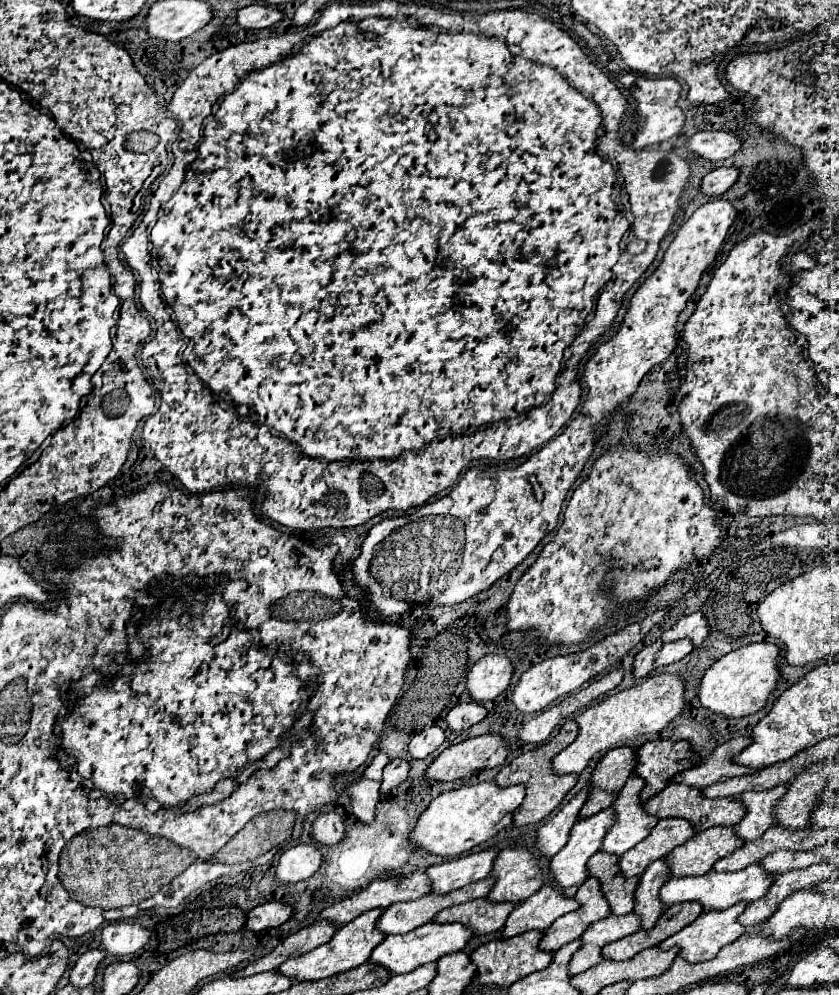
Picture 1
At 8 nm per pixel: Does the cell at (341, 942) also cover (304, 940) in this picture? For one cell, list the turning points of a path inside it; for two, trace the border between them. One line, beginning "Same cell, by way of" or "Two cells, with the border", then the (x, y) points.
Two cells, with the border (277, 971), (283, 963), (286, 963), (286, 960), (297, 958), (330, 941), (332, 936), (338, 931), (338, 928)

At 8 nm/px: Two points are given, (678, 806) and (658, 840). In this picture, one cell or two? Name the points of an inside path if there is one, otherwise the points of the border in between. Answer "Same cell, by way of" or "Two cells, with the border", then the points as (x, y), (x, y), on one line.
Two cells, with the border (659, 819), (683, 818), (684, 820), (688, 820), (688, 822), (692, 824), (695, 833)

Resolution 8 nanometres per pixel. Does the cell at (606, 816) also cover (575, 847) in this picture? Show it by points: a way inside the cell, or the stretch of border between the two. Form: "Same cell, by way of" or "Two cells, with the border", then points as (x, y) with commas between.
Same cell, by way of (593, 837)

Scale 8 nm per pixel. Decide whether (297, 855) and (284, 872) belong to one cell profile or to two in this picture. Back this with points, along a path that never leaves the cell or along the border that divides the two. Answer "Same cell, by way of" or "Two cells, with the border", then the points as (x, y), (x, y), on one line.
Same cell, by way of (287, 861)

